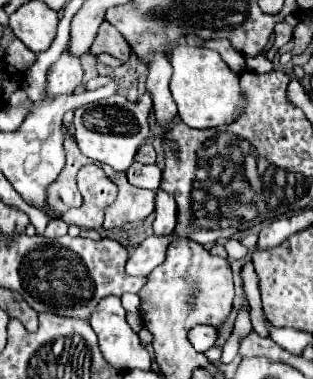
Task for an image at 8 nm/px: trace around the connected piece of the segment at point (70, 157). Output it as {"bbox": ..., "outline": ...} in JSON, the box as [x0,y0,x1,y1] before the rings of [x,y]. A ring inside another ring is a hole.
{"bbox":[45,125,89,215],"outline":[[[63,125],[63,135],[65,135],[65,167],[63,171],[59,173],[59,177],[53,181],[53,185],[49,185],[47,189],[47,199],[45,203],[49,205],[51,211],[63,215],[65,211],[73,209],[73,207],[79,207],[81,205],[81,193],[77,189],[77,183],[75,183],[75,175],[77,171],[89,163],[89,159],[85,159],[79,149],[77,149],[77,143],[73,139],[73,135],[69,133],[69,129]]]}

